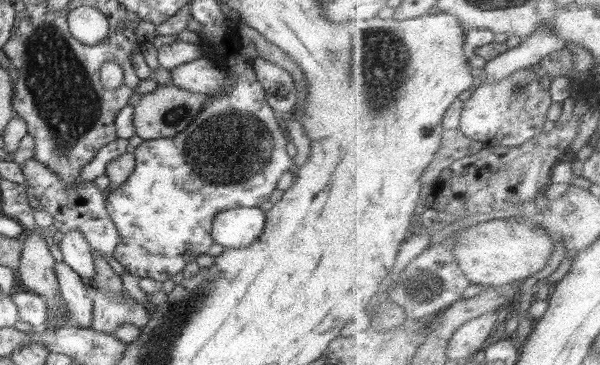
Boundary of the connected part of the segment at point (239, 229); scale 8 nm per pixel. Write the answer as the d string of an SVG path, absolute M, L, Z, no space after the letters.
M233 207L213 217L210 235L225 248L247 247L261 237L265 219L259 207Z

